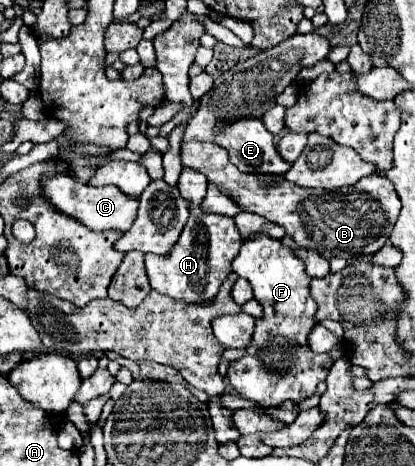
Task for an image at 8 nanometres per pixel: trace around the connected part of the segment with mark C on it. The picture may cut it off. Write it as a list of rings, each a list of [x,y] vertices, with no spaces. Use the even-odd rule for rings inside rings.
[[[55,175],[55,177],[45,177],[43,179],[43,195],[59,209],[61,213],[69,213],[71,217],[77,217],[83,225],[89,229],[105,231],[105,229],[117,229],[117,231],[129,231],[135,217],[137,217],[137,207],[139,207],[139,197],[129,197],[121,193],[115,185],[107,187],[91,187],[91,185],[81,185],[69,175]]]

